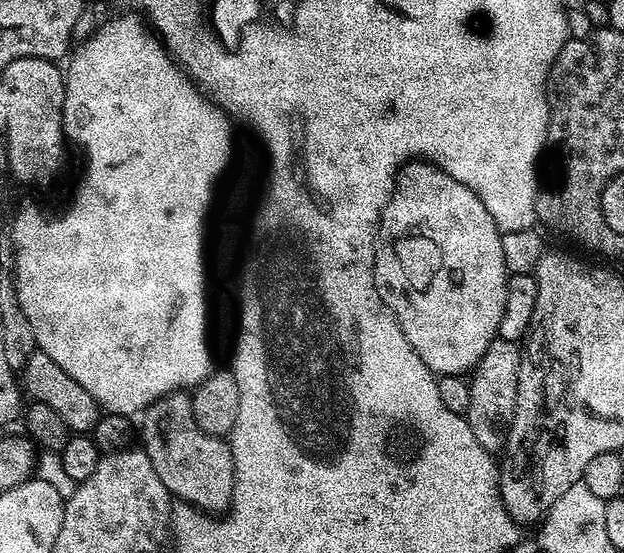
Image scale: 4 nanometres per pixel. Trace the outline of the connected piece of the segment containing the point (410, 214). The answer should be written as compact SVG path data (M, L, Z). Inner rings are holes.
M407 162L399 171L394 191L382 210L376 236L374 288L400 325L404 337L408 337L414 352L435 376L462 375L482 360L488 345L498 338L508 278L502 248L503 232L472 189L460 185L433 163L418 162Z

